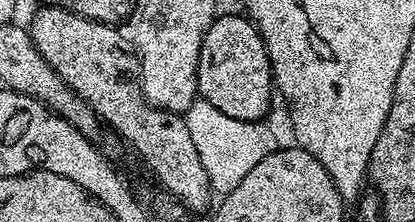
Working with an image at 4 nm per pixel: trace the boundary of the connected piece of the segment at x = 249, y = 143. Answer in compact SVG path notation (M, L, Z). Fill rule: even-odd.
M198 99L183 114L186 127L190 127L190 139L194 139L194 148L198 151L198 159L202 159L202 167L206 167L206 175L210 179L213 194L223 195L234 191L246 174L258 167L266 155L273 153L278 147L276 137L267 129L264 121L243 121L230 119L230 115L222 115L218 107L209 101Z

